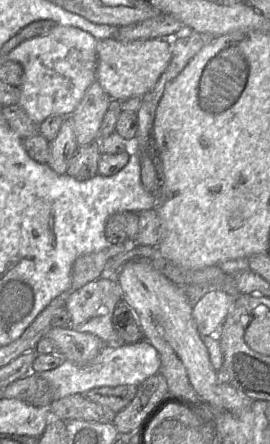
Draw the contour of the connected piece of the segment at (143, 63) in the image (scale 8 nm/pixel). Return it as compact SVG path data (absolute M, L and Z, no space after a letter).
M116 38L98 40L96 81L111 99L143 97L158 82L172 57L171 39L120 41Z

